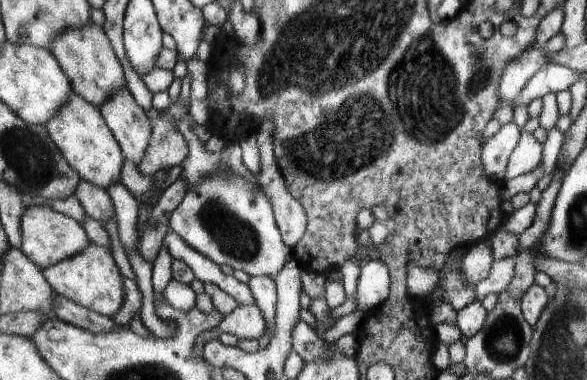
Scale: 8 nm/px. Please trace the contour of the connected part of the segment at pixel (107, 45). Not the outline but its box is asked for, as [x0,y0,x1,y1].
[49,24,126,107]

